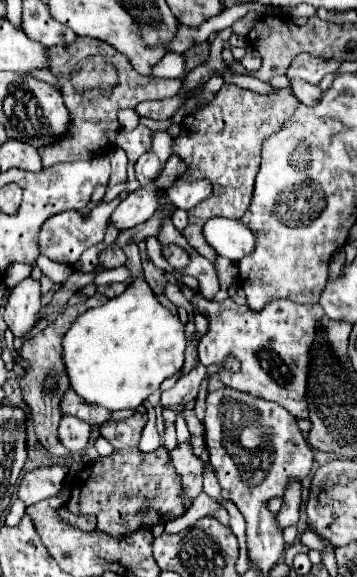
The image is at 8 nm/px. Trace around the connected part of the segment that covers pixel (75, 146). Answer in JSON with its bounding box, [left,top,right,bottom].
[39,36,181,166]

